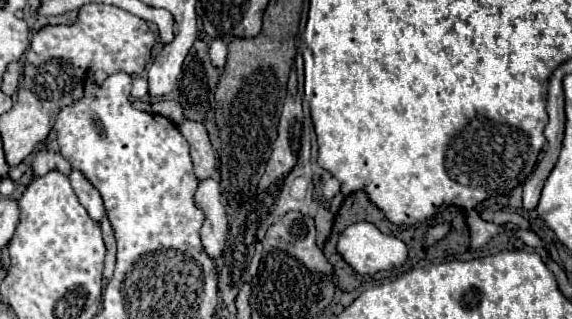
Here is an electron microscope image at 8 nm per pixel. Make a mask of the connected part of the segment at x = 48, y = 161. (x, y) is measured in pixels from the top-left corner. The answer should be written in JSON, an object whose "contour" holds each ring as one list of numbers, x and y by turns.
{"contour":[[39,150,31,162,31,168,37,176,45,176,47,172,51,170,59,170,61,174,69,176,71,174,71,164,61,156,61,154,53,154,53,152,47,152,47,150]]}

